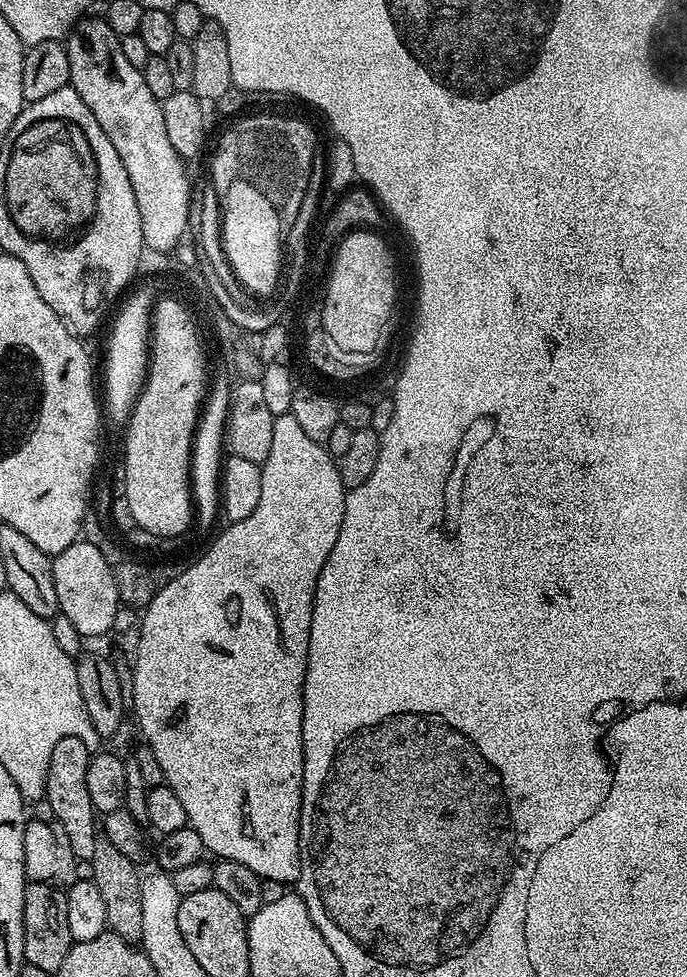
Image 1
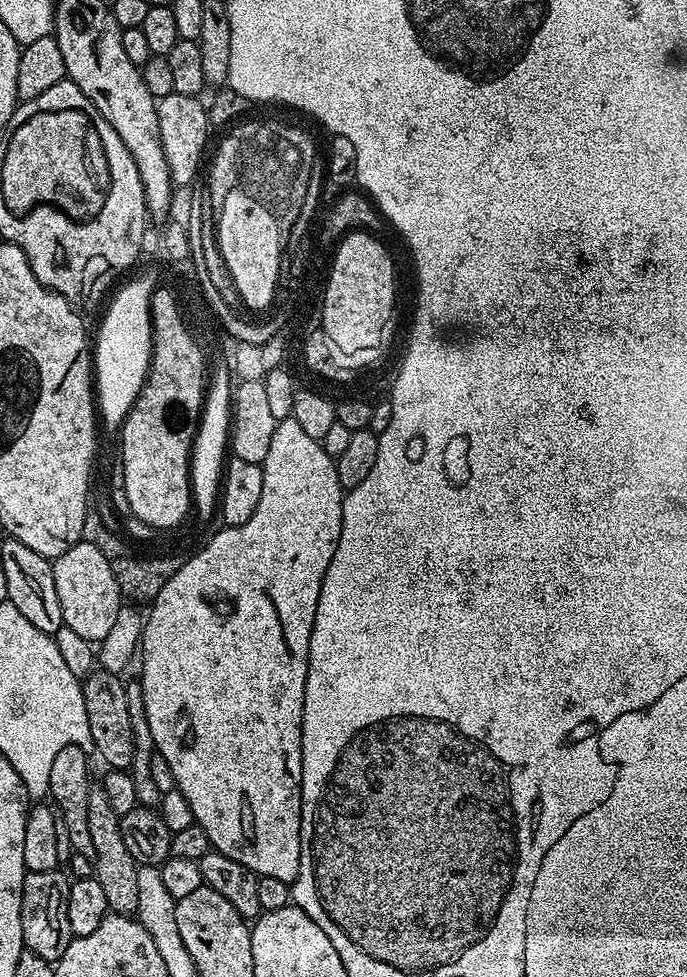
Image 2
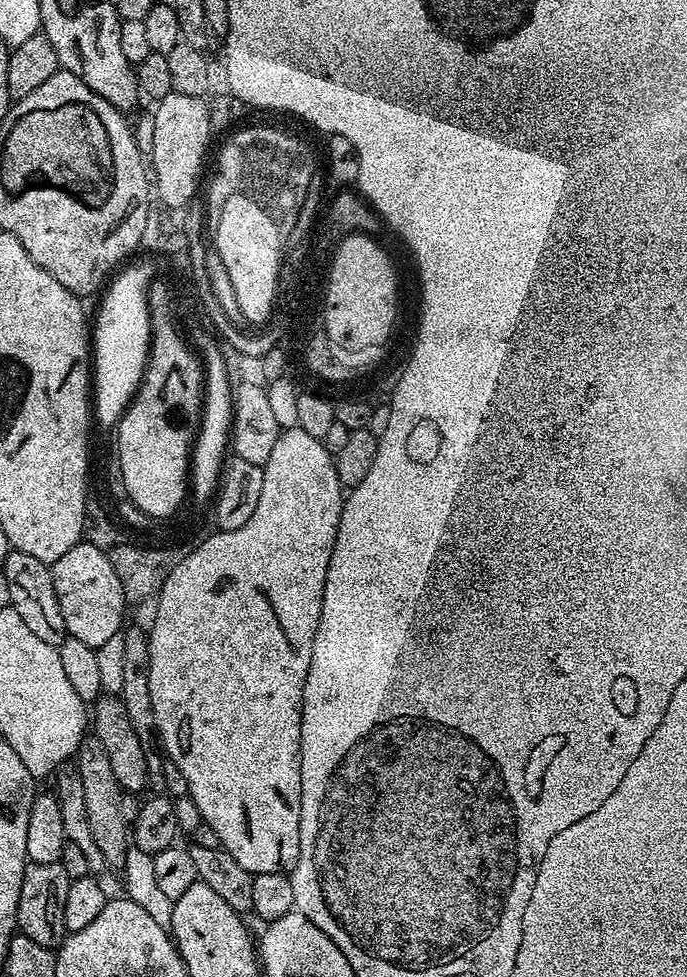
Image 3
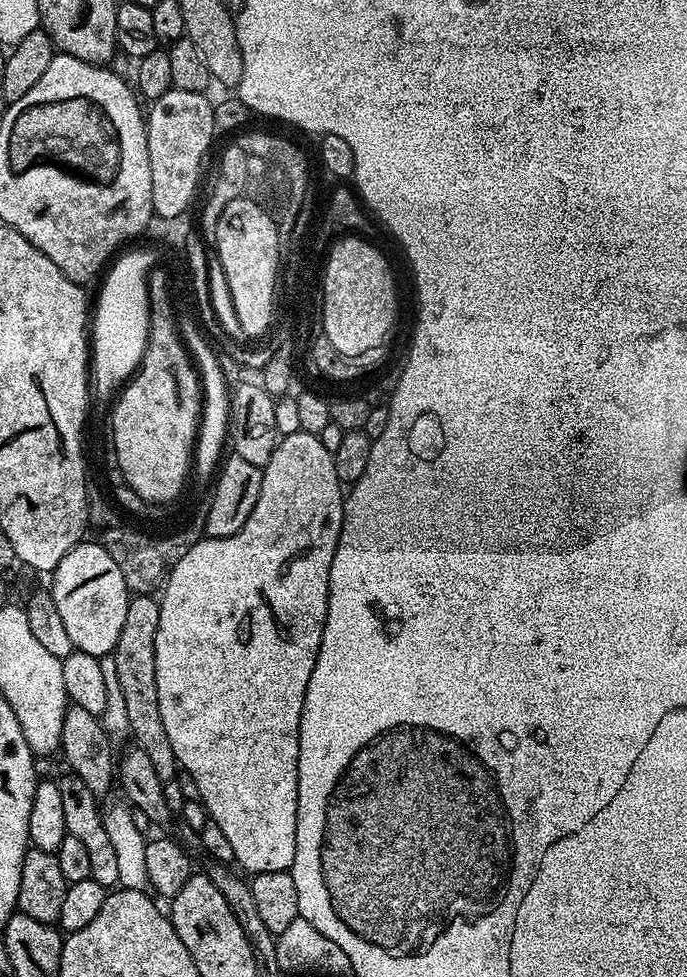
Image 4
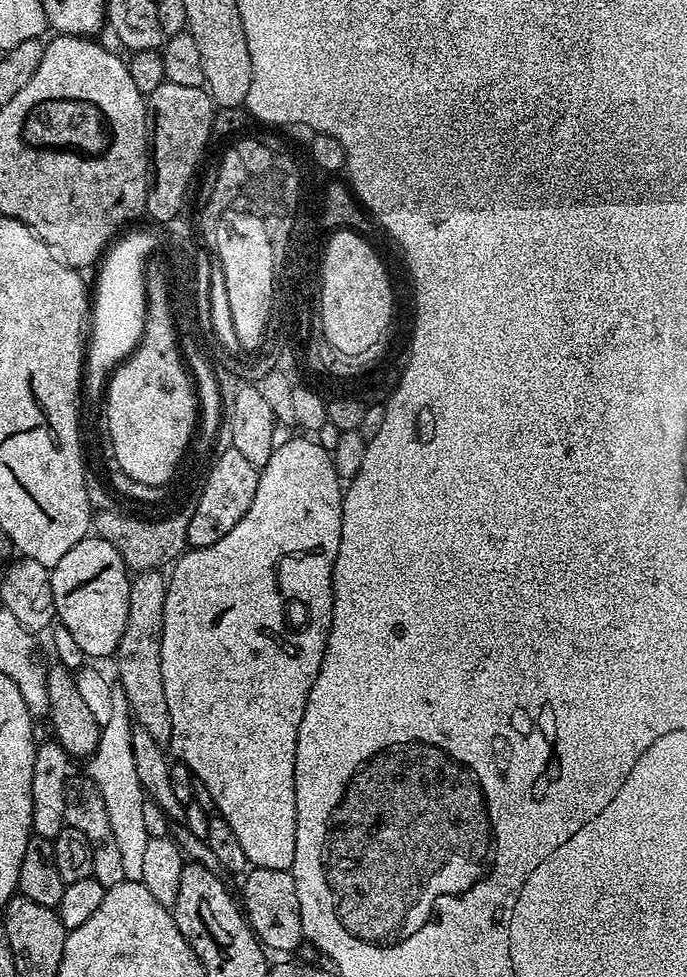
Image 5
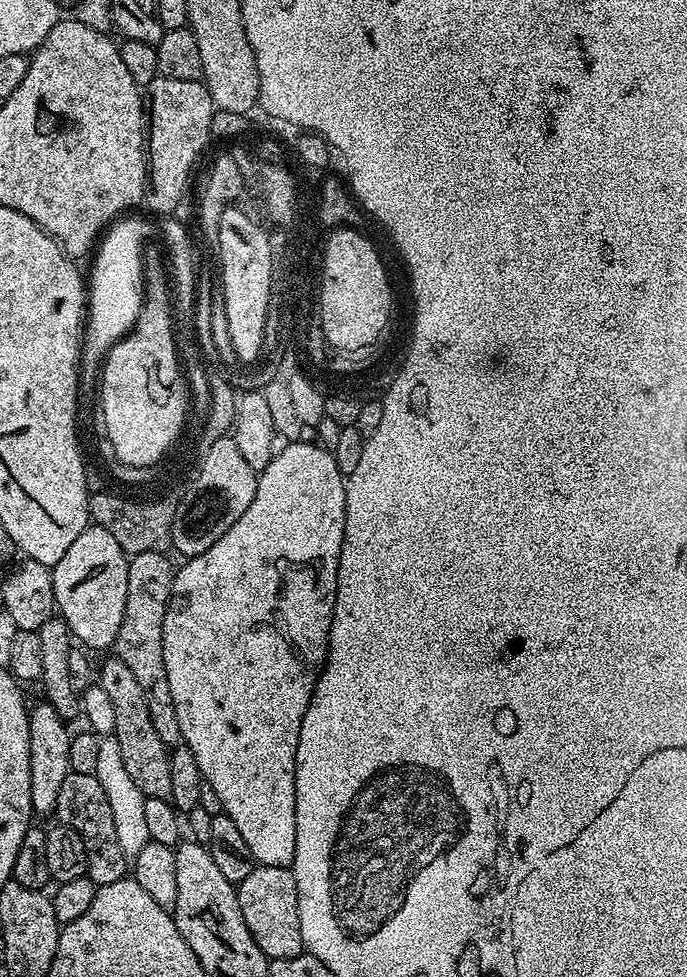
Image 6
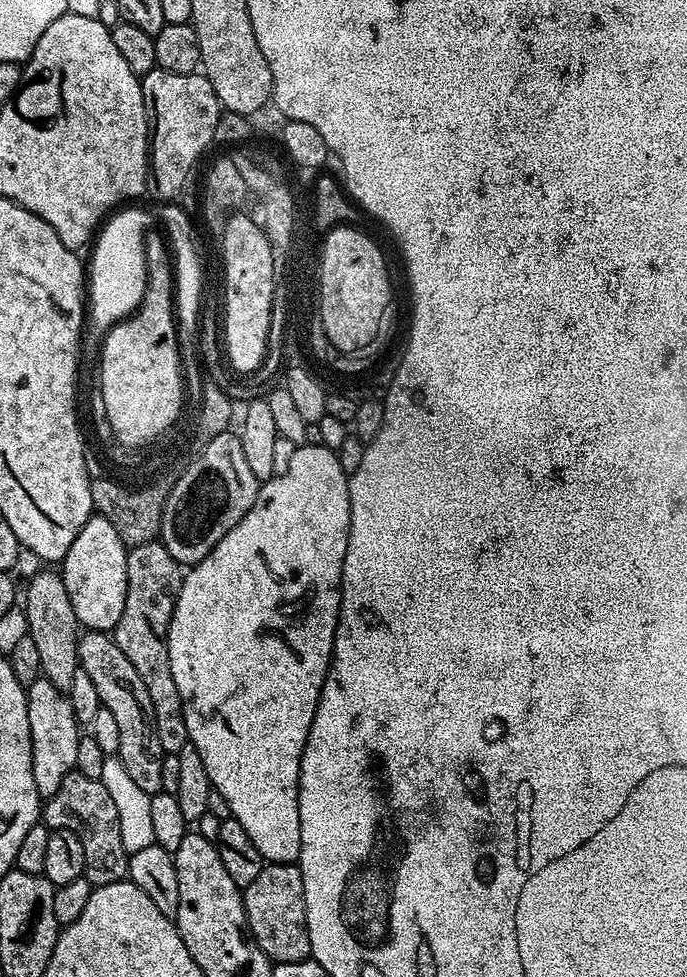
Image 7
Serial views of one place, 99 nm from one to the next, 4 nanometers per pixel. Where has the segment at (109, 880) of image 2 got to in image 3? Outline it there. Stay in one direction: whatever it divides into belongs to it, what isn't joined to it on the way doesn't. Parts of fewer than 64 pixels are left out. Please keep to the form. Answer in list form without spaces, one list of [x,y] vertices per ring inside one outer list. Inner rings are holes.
[[[88,738],[81,743],[74,763],[82,778],[82,790],[86,797],[86,823],[90,826],[90,834],[94,837],[94,846],[98,846],[98,851],[101,852],[109,869],[123,869],[130,847],[130,826],[121,817],[119,800],[122,789],[118,778],[114,778],[110,758],[106,758],[106,750],[102,750],[102,746],[95,738]]]

